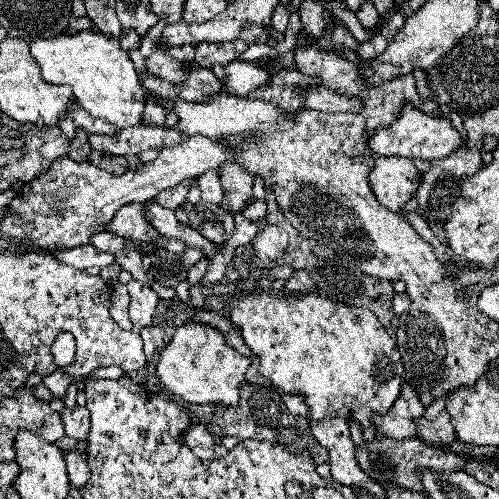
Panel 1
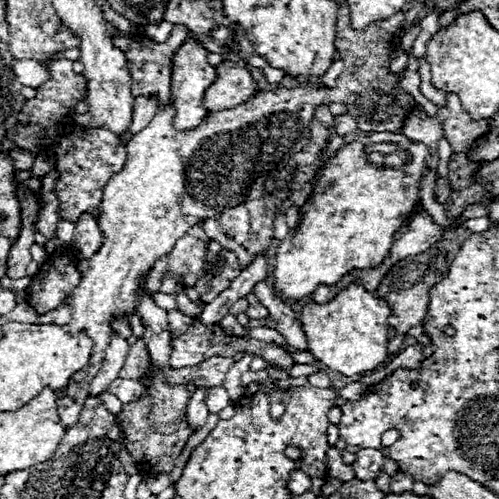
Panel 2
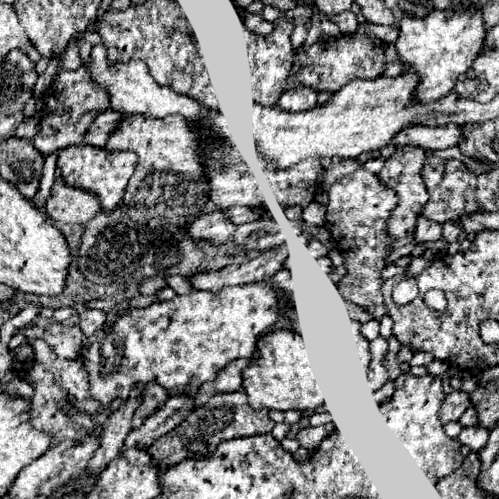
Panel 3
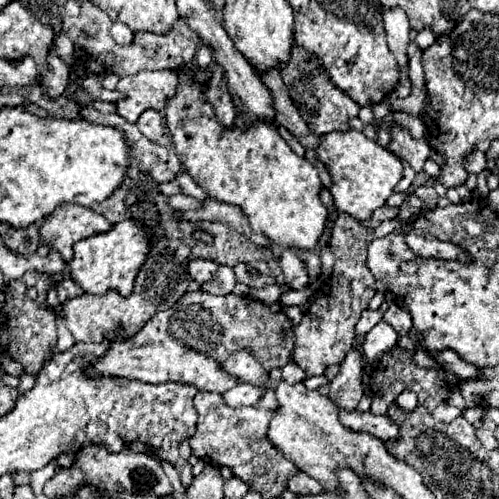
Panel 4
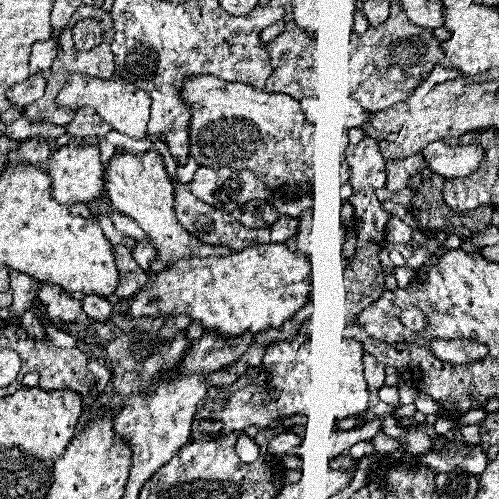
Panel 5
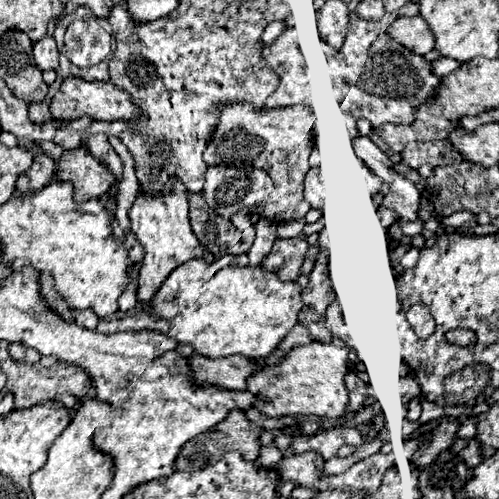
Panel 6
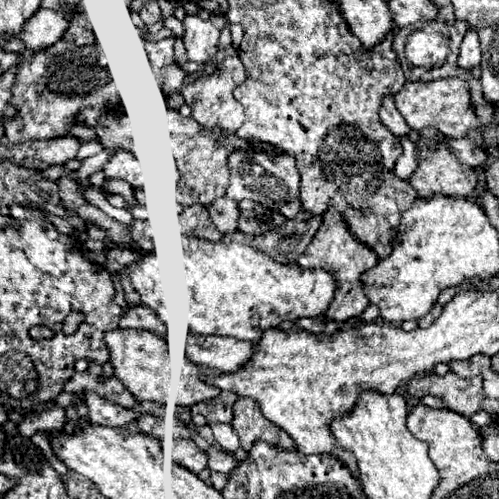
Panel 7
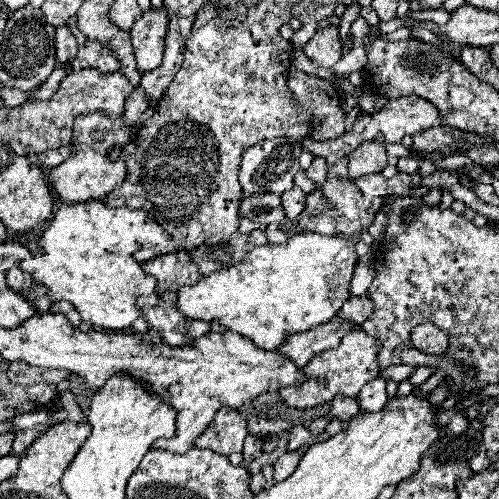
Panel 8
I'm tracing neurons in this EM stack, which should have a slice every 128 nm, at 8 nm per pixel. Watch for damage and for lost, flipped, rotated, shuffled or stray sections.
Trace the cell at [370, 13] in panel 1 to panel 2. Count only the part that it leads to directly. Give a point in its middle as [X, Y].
[31, 72]

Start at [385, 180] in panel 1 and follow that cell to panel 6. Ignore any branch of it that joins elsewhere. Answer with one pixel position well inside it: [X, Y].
[92, 179]

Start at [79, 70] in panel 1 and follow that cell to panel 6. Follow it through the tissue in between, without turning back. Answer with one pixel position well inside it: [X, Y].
[465, 21]

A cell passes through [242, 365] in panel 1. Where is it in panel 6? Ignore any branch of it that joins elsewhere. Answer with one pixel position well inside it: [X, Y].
[309, 384]

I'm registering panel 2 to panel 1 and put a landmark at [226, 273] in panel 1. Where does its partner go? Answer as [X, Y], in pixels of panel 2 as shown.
[266, 278]

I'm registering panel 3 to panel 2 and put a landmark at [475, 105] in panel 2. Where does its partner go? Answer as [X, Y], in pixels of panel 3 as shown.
[26, 443]

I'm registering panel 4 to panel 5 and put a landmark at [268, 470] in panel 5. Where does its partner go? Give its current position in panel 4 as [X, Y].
[375, 81]

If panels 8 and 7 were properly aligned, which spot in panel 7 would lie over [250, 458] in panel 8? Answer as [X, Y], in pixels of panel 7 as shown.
[236, 454]

